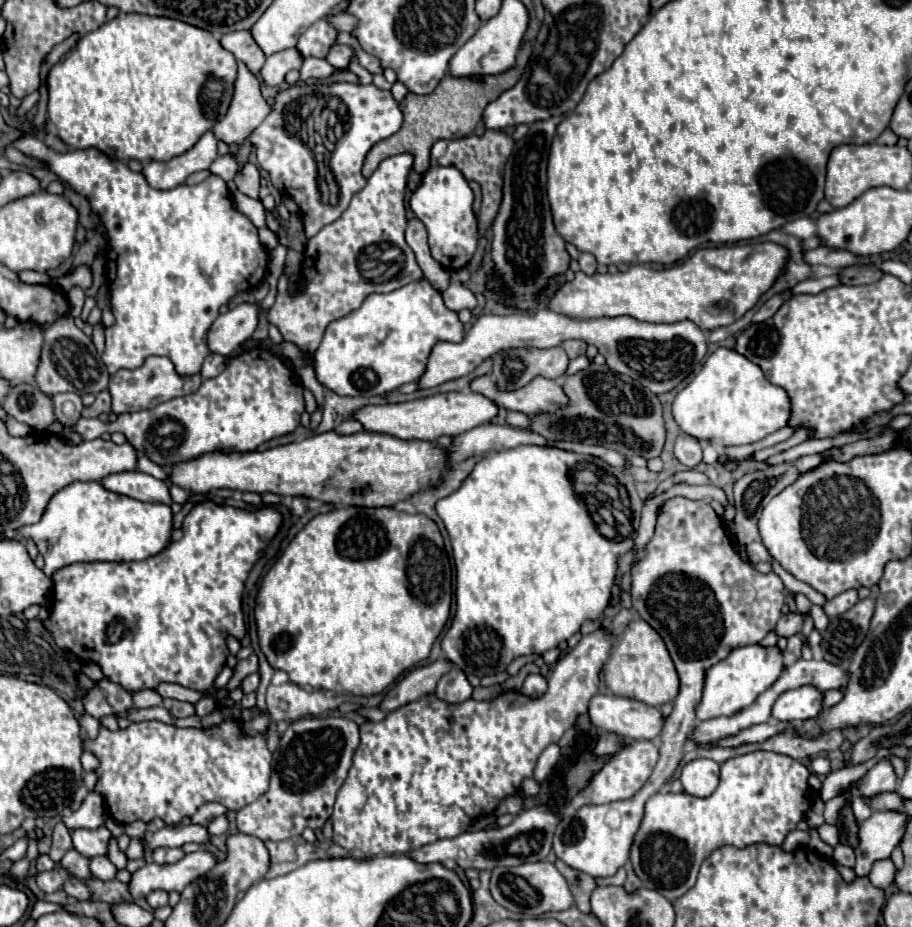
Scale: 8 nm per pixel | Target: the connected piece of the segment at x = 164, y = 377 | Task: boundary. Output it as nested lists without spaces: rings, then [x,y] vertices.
[[[148,357],[138,369],[120,369],[110,377],[110,395],[112,395],[112,411],[114,413],[130,413],[148,407],[156,407],[176,395],[188,395],[200,387],[202,377],[196,375],[180,375],[174,369],[174,363],[168,357]]]

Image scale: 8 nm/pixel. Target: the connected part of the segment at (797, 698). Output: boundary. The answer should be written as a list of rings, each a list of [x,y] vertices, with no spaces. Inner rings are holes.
[[[802,685],[792,691],[784,691],[774,707],[772,715],[780,721],[806,721],[816,719],[822,711],[824,693],[814,685]]]

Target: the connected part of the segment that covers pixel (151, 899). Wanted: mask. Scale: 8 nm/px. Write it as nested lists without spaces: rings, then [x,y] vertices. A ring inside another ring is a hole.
[[[152,891],[152,893],[146,895],[146,901],[152,909],[164,907],[164,905],[168,905],[168,893],[166,891]]]

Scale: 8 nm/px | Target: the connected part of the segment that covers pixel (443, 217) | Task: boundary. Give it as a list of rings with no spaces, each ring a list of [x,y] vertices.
[[[432,165],[424,177],[420,187],[410,197],[410,207],[414,215],[426,225],[428,229],[428,245],[432,257],[444,269],[462,269],[472,259],[476,245],[478,245],[478,221],[472,211],[472,197],[466,195],[472,191],[464,175],[456,171],[456,167],[442,167]]]

